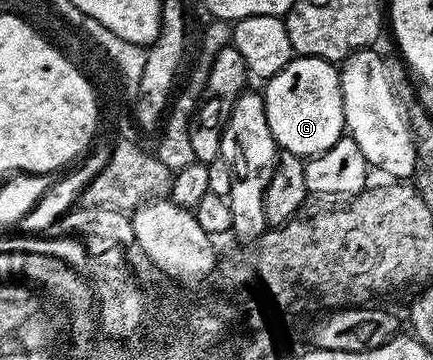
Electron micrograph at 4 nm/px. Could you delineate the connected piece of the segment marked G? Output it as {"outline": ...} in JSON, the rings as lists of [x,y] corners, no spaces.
{"outline":[[[292,57],[291,63],[266,79],[265,108],[275,143],[286,153],[314,156],[333,148],[345,134],[345,112],[339,72],[323,58]]]}

